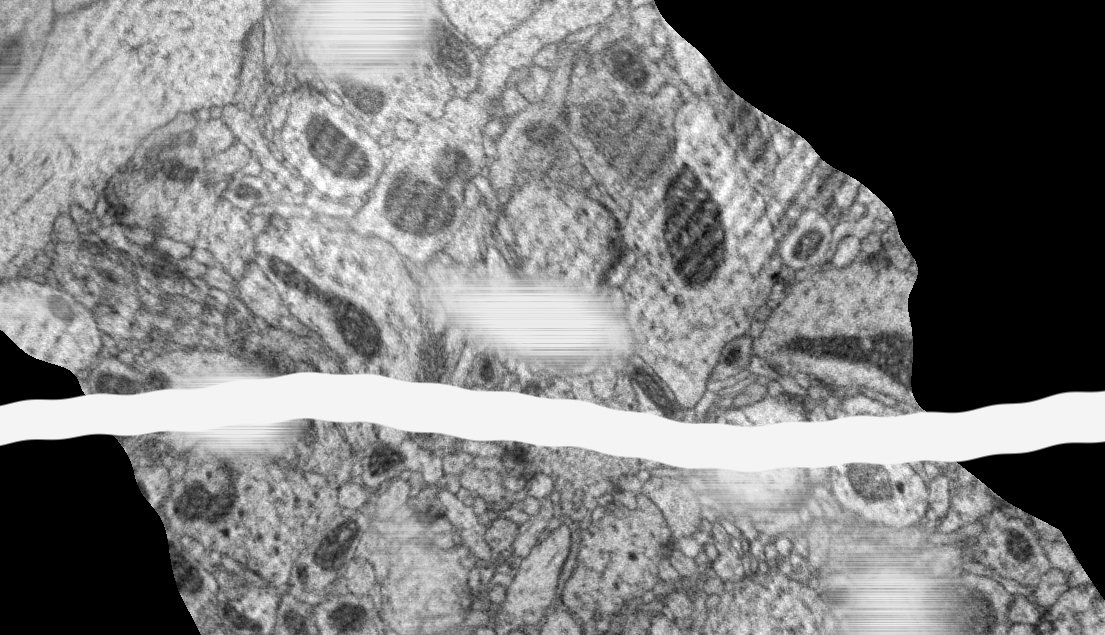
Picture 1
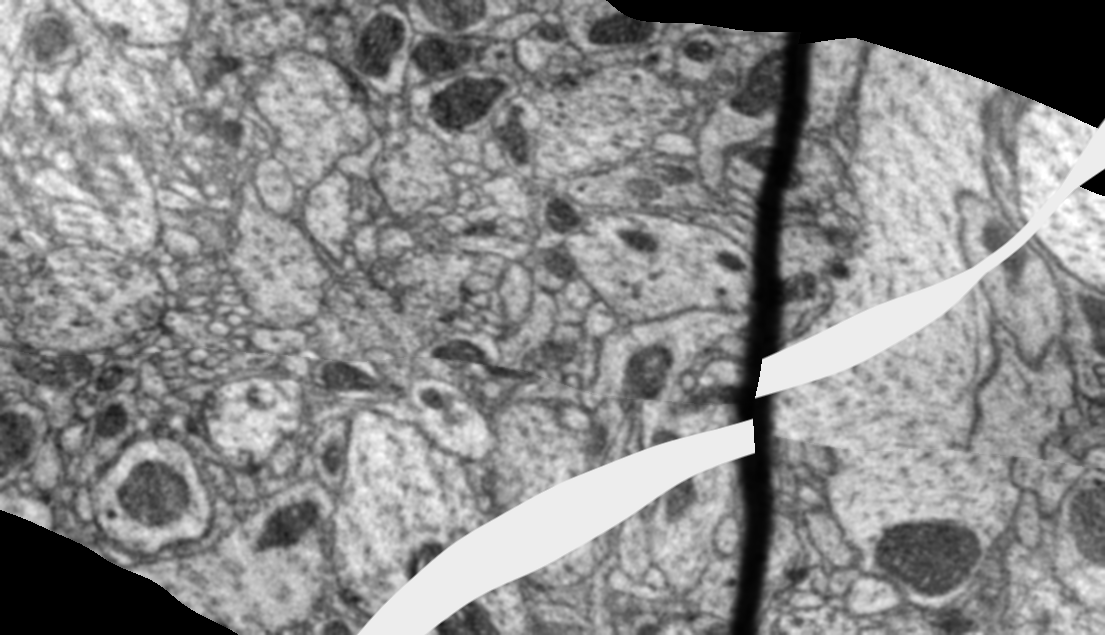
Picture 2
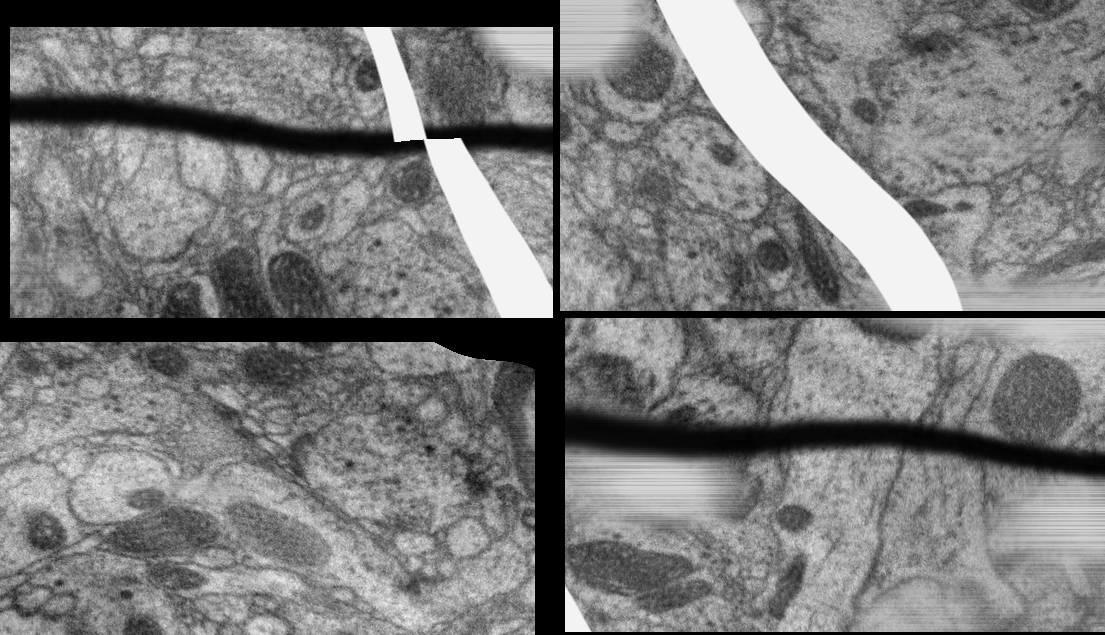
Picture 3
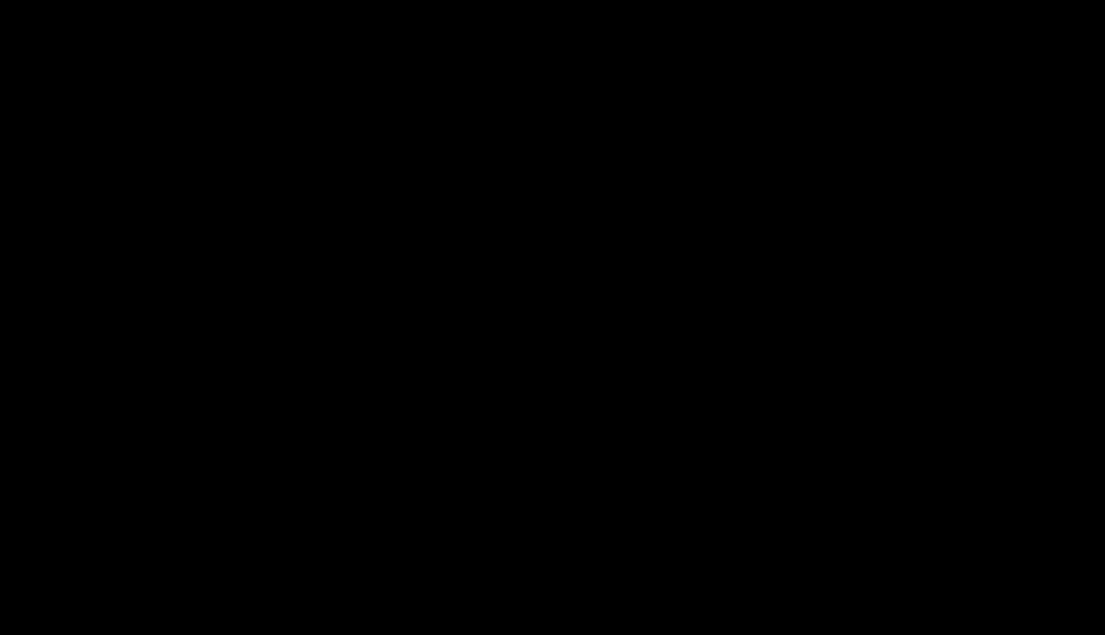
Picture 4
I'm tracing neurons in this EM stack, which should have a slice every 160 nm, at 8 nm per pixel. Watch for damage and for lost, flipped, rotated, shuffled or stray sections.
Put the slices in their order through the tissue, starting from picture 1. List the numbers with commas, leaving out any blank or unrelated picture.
1, 2, 3

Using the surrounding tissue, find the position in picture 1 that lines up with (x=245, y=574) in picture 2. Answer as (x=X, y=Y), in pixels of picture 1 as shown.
(x=840, y=335)

